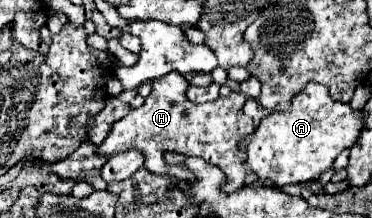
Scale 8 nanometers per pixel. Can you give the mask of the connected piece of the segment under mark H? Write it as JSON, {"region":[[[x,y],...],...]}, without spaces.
{"region":[[[167,73],[153,81],[153,91],[145,99],[145,103],[133,109],[129,115],[119,119],[111,133],[105,137],[103,145],[97,147],[97,157],[113,157],[121,151],[139,149],[145,155],[144,167],[157,175],[171,175],[181,181],[193,181],[191,173],[185,167],[169,167],[163,161],[165,151],[183,153],[187,157],[203,157],[207,163],[219,167],[227,175],[227,183],[223,191],[233,193],[243,187],[247,165],[245,165],[245,151],[239,147],[239,139],[247,133],[253,133],[255,125],[253,119],[243,113],[245,95],[233,91],[229,97],[219,97],[209,103],[193,103],[187,99],[189,81],[181,73]]]}

